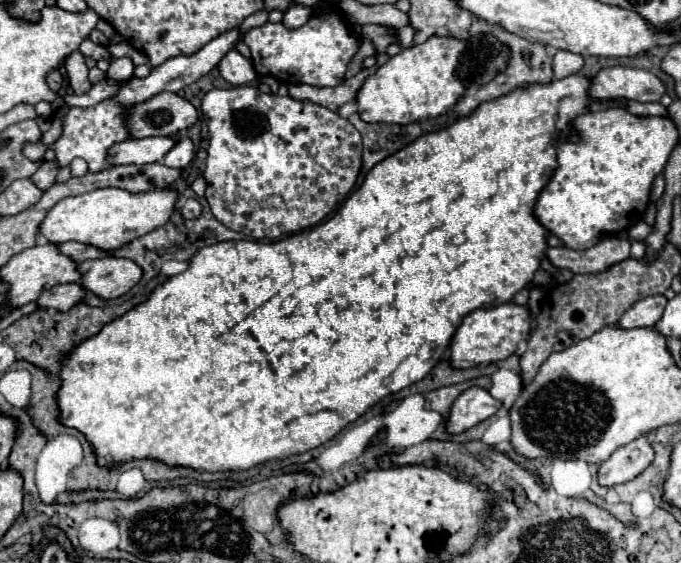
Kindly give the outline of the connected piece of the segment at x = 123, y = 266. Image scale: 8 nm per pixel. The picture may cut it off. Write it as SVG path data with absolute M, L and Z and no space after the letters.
M96 258L78 264L82 288L94 292L102 300L114 300L126 294L142 278L138 264L126 258Z

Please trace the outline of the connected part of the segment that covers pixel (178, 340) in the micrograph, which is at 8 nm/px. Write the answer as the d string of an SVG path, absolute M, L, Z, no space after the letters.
M572 74L568 78L562 78L562 80L554 80L550 84L532 84L528 88L518 88L498 100L492 100L492 102L484 102L482 106L478 106L474 110L472 116L466 116L466 118L460 118L456 124L440 130L440 132L430 132L426 136L420 136L416 142L408 144L404 150L398 150L396 154L388 156L386 160L382 160L380 164L376 164L368 176L364 178L362 186L352 192L352 196L342 204L342 208L330 216L326 222L314 226L314 228L308 228L308 230L302 230L302 232L296 232L292 236L286 236L282 240L276 240L276 242L256 242L256 240L234 240L234 242L218 242L218 244L212 244L212 246L206 246L206 248L200 248L192 258L190 258L190 264L186 268L186 272L178 274L178 276L172 276L168 278L164 284L160 284L150 296L146 302L134 306L130 312L122 314L118 320L112 320L110 324L104 324L102 326L102 332L98 332L98 336L90 336L90 340L84 340L80 346L74 346L64 358L62 358L62 368L60 368L60 388L58 388L58 394L56 394L56 404L60 408L60 424L68 426L68 428L76 428L78 432L82 432L86 436L86 440L90 442L90 446L94 448L94 456L98 460L98 466L104 466L104 468L116 468L124 462L130 462L130 460L156 460L156 462L162 462L166 466L186 466L186 468L194 468L198 472L242 472L242 470L248 470L256 464L262 464L262 462L268 462L268 460L282 460L282 458L288 458L292 454L302 454L306 450L312 450L328 440L332 440L344 426L352 424L358 416L362 416L366 412L366 408L374 406L376 402L380 402L384 396L388 394L394 394L418 380L422 380L440 360L440 356L444 356L444 352L448 350L450 346L450 340L456 332L456 328L460 326L460 322L464 320L466 314L470 314L472 310L478 310L478 308L492 308L492 306L498 306L498 304L506 304L510 302L510 298L522 290L526 284L532 282L536 270L540 268L540 258L546 254L546 236L548 236L548 230L536 220L532 208L536 204L536 198L540 194L540 190L548 184L552 172L556 170L556 144L558 144L558 136L562 132L568 132L568 124L580 116L580 114L586 114L588 112L588 104L594 102L590 96L588 96L588 88L590 88L590 80L580 76L580 74Z

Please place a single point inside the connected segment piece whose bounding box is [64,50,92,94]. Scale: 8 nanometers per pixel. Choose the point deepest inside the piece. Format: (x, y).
(74, 62)

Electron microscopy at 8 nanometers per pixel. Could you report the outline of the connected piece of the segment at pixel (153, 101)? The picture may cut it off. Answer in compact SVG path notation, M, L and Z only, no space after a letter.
M160 92L128 112L128 128L134 138L170 136L188 130L196 120L196 108L174 92Z

